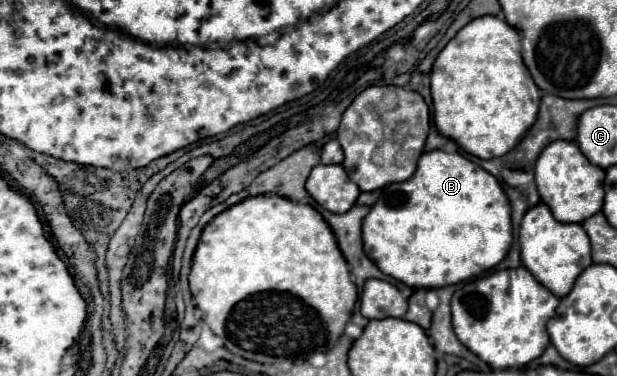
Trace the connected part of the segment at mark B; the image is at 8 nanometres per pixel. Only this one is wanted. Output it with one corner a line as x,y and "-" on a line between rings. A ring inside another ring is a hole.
428,151
420,155
414,175
402,183
382,189
378,201
362,221
364,253
384,275
402,281
412,289
440,289
478,277
494,269
512,245
510,203
494,175
460,153

